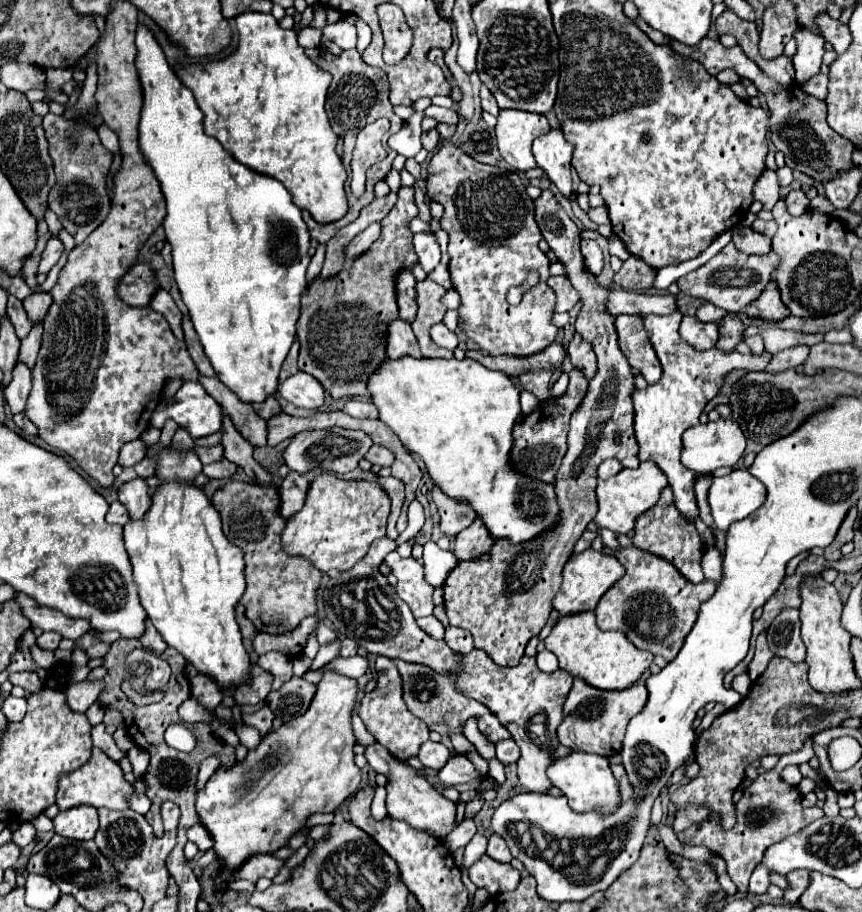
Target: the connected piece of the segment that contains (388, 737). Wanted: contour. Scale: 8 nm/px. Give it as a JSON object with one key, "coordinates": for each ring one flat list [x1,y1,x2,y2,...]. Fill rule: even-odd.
{"coordinates":[[378,657,376,659,376,673,378,673,376,689,362,697,360,707,358,707,358,715,360,715,362,723,366,725,366,729,370,731,370,735,380,745,384,745,396,759,408,761,410,757,416,757,420,745,430,739,430,729,428,729,428,725,424,725,424,721,420,721,418,717,414,717,408,711,408,707,402,699,402,681,400,681,400,673,396,669,396,663,388,657]]}

